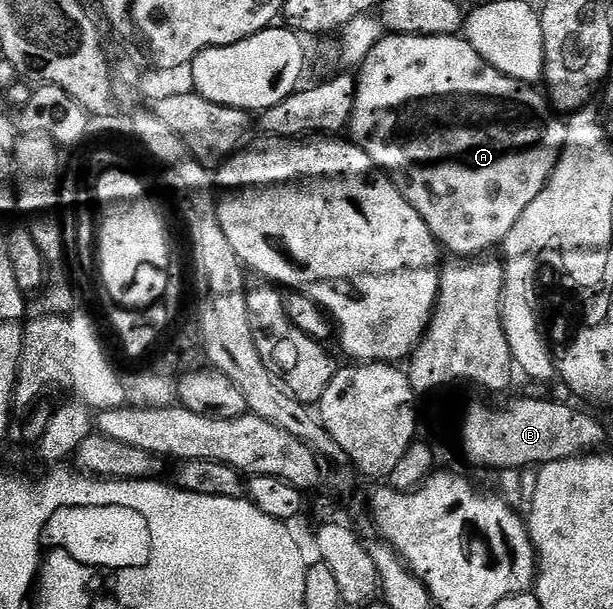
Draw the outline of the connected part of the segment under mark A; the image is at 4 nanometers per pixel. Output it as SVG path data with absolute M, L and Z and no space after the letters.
M397 33L385 35L380 38L380 42L378 42L370 53L364 57L363 61L360 62L358 72L355 74L355 79L356 98L354 99L354 111L352 112L351 119L348 121L347 127L347 132L349 134L352 133L352 137L350 136L351 144L357 145L362 151L366 151L366 155L370 155L370 159L374 162L376 168L387 173L388 176L391 177L392 181L398 187L398 191L410 203L410 207L414 207L414 211L418 211L418 215L422 215L426 227L430 227L430 231L436 237L437 242L439 242L447 252L449 249L452 255L459 255L461 258L475 257L483 254L485 251L492 251L495 245L497 248L497 246L504 242L506 235L510 235L510 227L514 227L514 223L518 223L518 219L522 216L522 211L526 211L526 207L530 207L530 203L537 197L538 191L542 191L542 187L550 179L550 175L554 171L554 167L562 155L562 147L566 143L566 124L554 112L553 106L546 100L545 94L543 92L535 93L535 91L532 90L535 88L533 88L531 84L515 81L512 77L502 75L502 71L498 71L493 65L486 63L486 59L482 59L482 55L478 55L478 51L474 51L472 44L460 35L453 35L450 37L419 37L418 35L398 35Z

